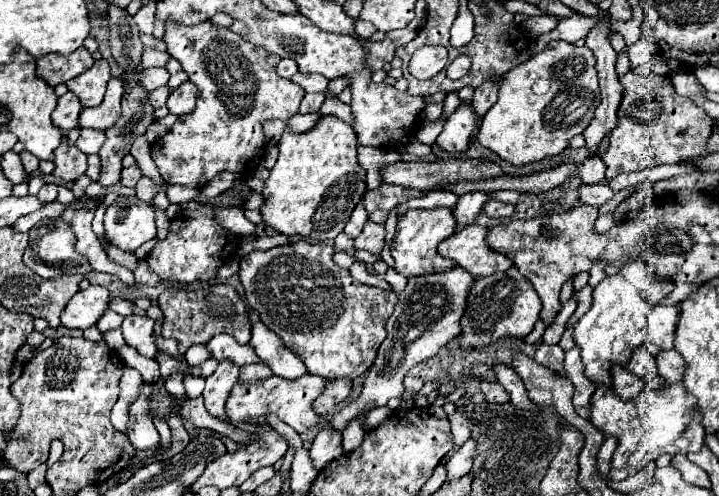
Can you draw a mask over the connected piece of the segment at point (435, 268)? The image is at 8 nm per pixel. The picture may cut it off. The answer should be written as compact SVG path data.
M410 209L396 227L394 243L392 243L392 257L394 257L394 269L402 273L404 277L418 277L418 275L430 275L430 273L444 273L448 269L454 269L456 263L452 259L444 259L438 255L438 243L450 237L456 231L456 219L450 209Z

